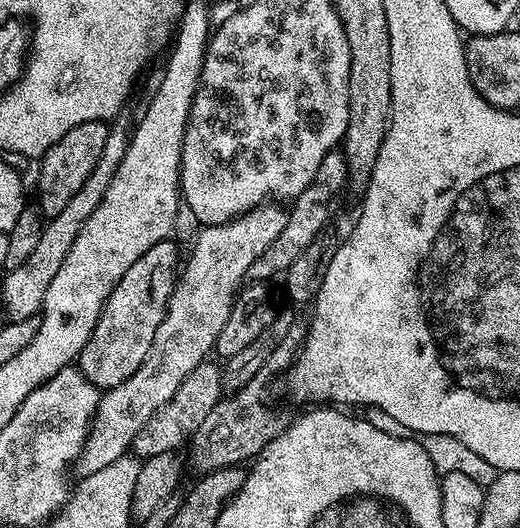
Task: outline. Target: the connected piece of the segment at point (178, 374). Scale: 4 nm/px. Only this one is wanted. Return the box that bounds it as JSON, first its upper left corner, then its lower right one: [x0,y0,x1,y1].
[73,202,288,477]

